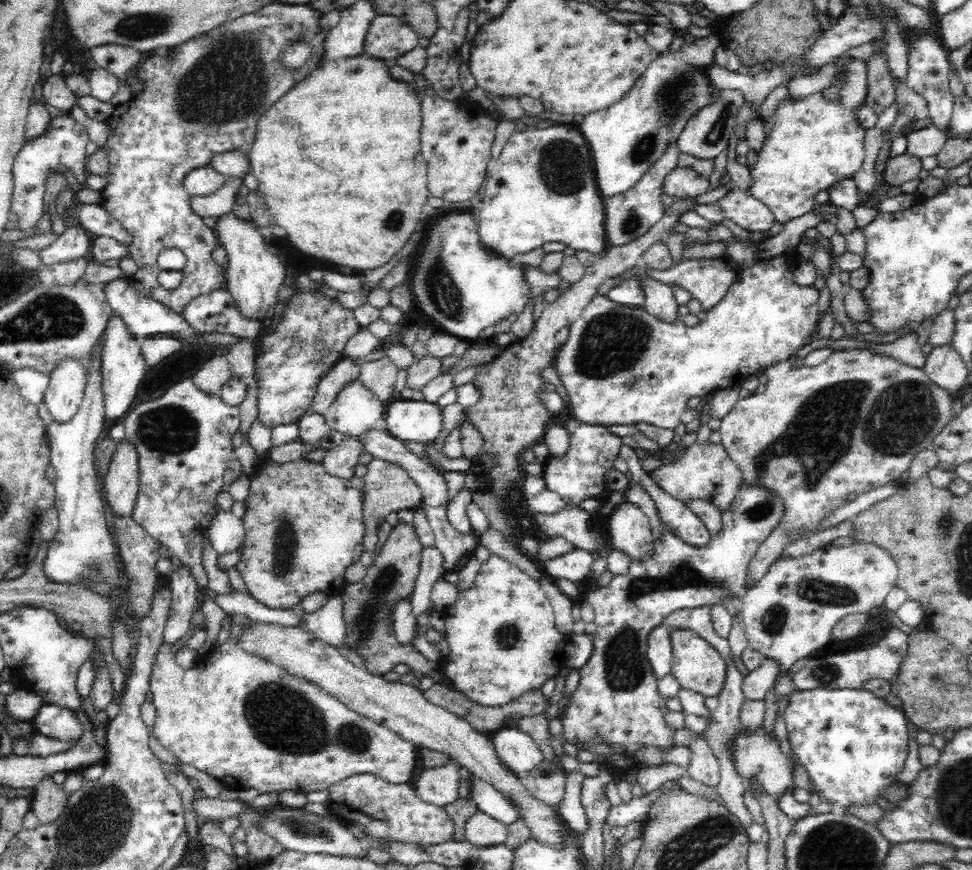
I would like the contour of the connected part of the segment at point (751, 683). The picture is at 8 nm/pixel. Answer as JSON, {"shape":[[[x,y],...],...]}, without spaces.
{"shape":[[[765,659],[754,671],[750,671],[742,683],[745,698],[764,700],[766,693],[774,688],[780,676],[780,665],[773,659]]]}

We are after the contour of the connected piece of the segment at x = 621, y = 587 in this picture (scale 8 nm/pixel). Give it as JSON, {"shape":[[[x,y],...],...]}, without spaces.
{"shape":[[[742,482],[736,490],[736,494],[734,498],[732,498],[731,507],[727,509],[727,511],[722,512],[722,527],[721,530],[717,534],[712,534],[710,536],[710,540],[706,546],[702,546],[700,548],[693,547],[692,545],[684,543],[683,540],[680,540],[680,537],[677,537],[671,530],[667,529],[665,526],[665,531],[663,534],[663,541],[660,543],[654,540],[653,543],[653,555],[651,557],[644,557],[641,560],[632,560],[629,565],[629,571],[625,574],[620,574],[618,576],[613,576],[610,584],[608,586],[602,587],[598,590],[591,591],[588,596],[584,599],[584,602],[590,604],[592,606],[593,611],[595,612],[595,619],[593,620],[596,625],[595,633],[592,635],[592,654],[590,654],[590,658],[586,664],[584,664],[583,668],[580,668],[581,677],[576,686],[576,690],[574,692],[570,692],[570,696],[568,696],[568,700],[566,704],[564,704],[564,710],[560,710],[559,718],[562,722],[563,727],[563,743],[571,750],[576,751],[578,749],[587,750],[591,752],[593,755],[597,755],[599,764],[606,765],[606,767],[610,767],[610,771],[612,771],[612,780],[620,780],[620,778],[626,778],[627,780],[635,778],[636,772],[638,770],[643,769],[644,767],[650,767],[643,765],[636,755],[636,753],[642,748],[657,748],[662,751],[669,751],[673,749],[676,745],[674,742],[674,735],[676,729],[669,728],[667,726],[667,722],[665,716],[670,712],[668,706],[666,705],[666,698],[663,697],[659,693],[659,688],[657,685],[658,679],[654,674],[652,666],[648,661],[647,657],[647,638],[650,634],[650,631],[658,624],[663,623],[664,618],[670,615],[671,612],[675,610],[687,608],[691,610],[695,607],[713,605],[716,603],[722,603],[726,598],[732,598],[732,600],[741,599],[745,592],[748,590],[748,565],[750,561],[756,556],[756,553],[759,549],[759,544],[763,542],[764,538],[766,538],[767,534],[772,532],[773,528],[779,524],[779,521],[783,518],[784,509],[782,509],[782,499],[780,497],[770,493],[768,489],[764,489],[764,487],[758,487],[758,485],[750,485],[748,483]]]}

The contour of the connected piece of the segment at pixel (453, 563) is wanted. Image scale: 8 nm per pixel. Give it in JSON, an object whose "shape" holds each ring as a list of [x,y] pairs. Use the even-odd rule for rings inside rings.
{"shape":[[[420,500],[420,504],[414,508],[416,512],[424,512],[430,527],[432,528],[435,547],[442,554],[442,576],[438,580],[454,571],[458,566],[458,560],[470,552],[476,550],[477,538],[474,535],[462,534],[448,521],[446,507],[430,507]]]}

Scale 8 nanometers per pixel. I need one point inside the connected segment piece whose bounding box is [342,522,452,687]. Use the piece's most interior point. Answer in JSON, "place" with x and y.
{"place":[368,631]}

